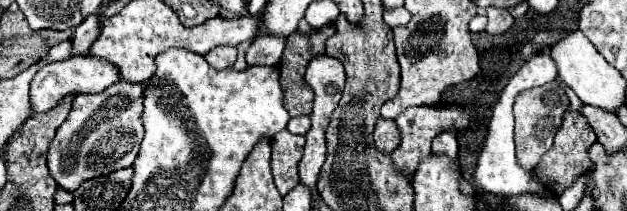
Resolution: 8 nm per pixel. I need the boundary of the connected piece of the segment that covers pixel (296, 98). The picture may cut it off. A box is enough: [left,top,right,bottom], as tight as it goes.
[278,25,334,117]

